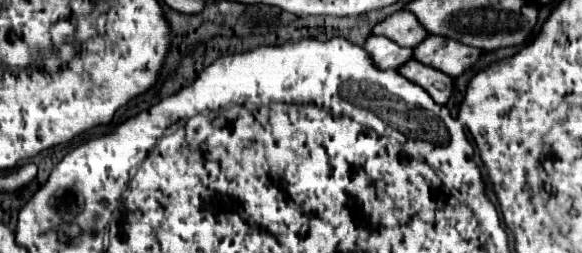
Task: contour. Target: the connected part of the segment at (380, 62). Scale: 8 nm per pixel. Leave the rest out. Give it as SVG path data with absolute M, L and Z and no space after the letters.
M369 36L363 46L365 50L369 50L373 62L377 62L377 68L381 70L395 70L403 62L411 60L411 54L413 54L411 48L401 48L383 36Z

